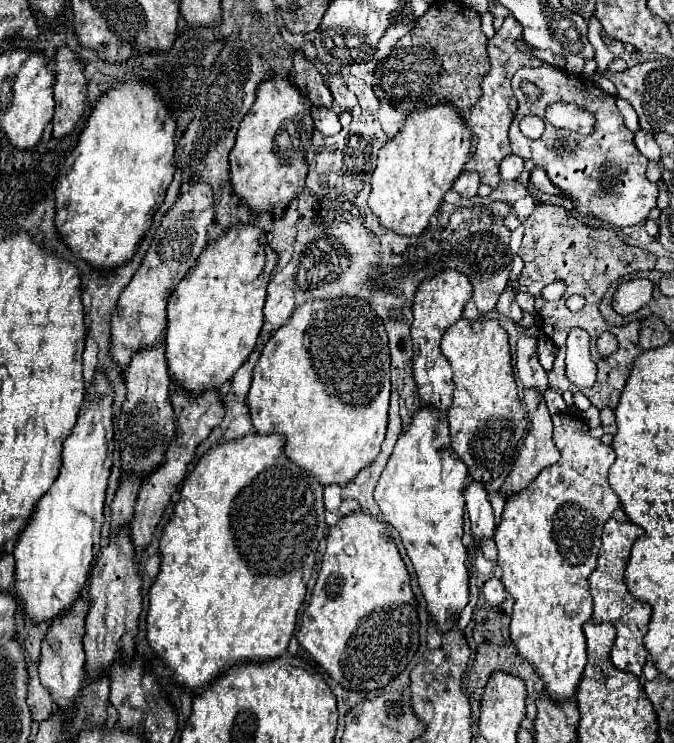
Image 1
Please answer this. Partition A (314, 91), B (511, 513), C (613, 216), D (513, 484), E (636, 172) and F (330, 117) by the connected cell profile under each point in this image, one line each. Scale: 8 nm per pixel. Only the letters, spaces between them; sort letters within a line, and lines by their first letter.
A
B
C E
D
F

